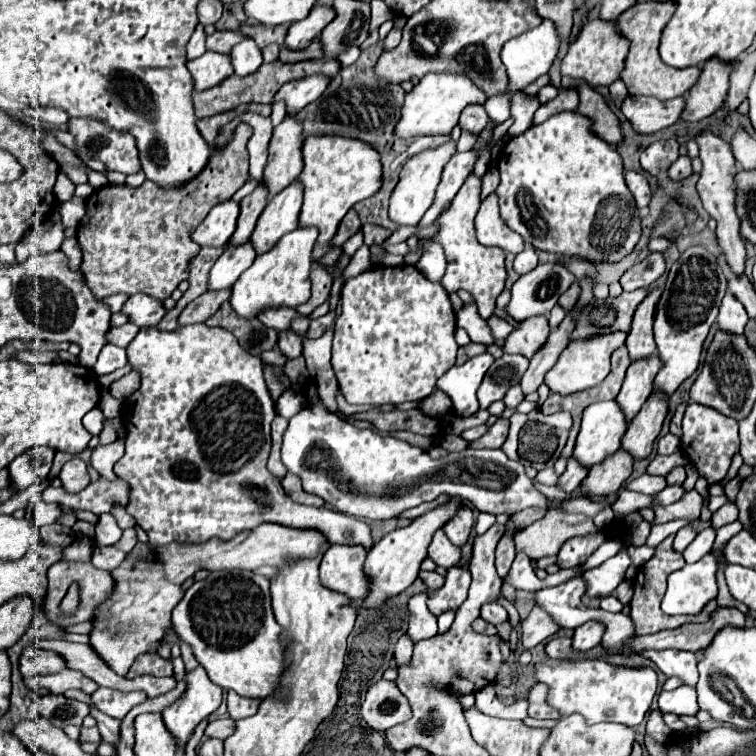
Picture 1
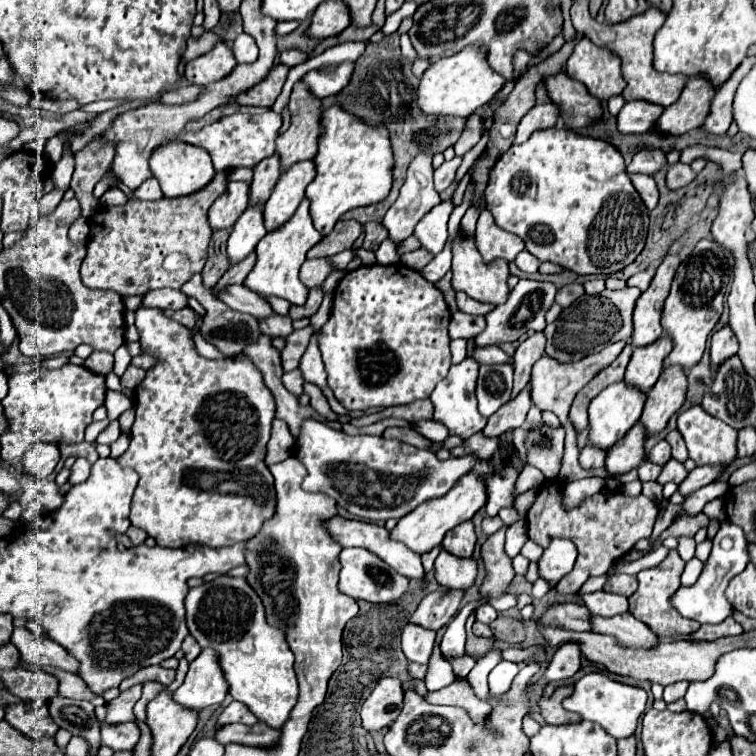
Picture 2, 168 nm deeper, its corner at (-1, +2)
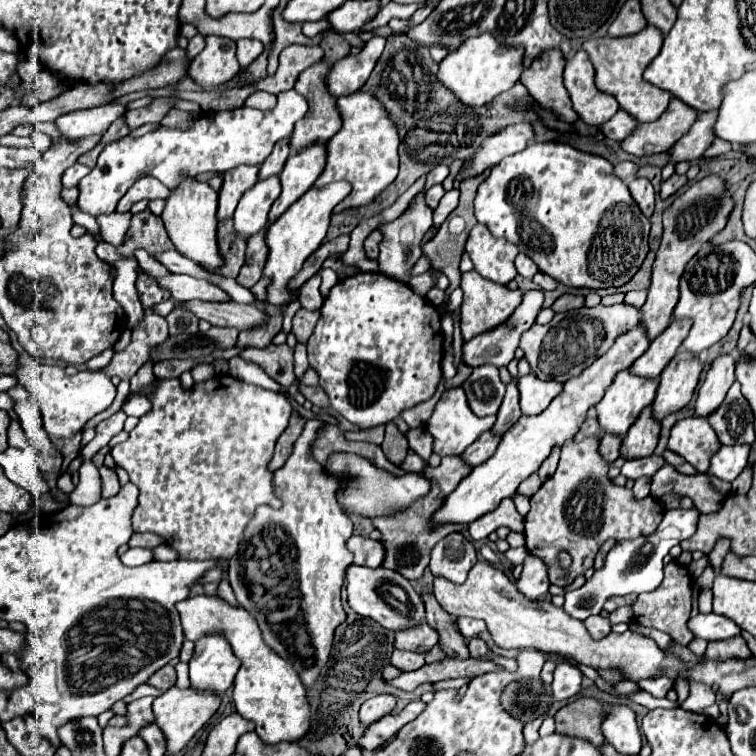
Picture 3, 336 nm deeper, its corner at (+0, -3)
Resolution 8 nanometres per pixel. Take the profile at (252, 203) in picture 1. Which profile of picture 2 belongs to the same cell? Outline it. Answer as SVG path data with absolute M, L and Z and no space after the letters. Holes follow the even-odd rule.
M277 154L271 158L263 158L259 166L253 168L253 182L251 182L251 204L267 202L275 182L281 176L281 160Z

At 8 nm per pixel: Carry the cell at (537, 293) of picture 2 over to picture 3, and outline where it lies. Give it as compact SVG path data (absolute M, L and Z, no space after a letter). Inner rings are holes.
M542 291L522 293L522 303L514 309L514 313L504 323L500 323L498 327L494 327L490 331L484 331L484 333L476 335L474 339L470 339L468 343L464 343L464 349L462 349L464 351L464 363L468 363L470 367L478 367L478 365L484 365L484 363L490 363L490 365L496 365L496 367L508 365L514 359L514 351L520 343L520 335L536 323L536 317L542 309L542 301L544 301Z

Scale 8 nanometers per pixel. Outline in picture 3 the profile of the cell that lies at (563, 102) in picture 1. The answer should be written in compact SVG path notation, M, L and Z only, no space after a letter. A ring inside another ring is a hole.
M532 123L508 125L500 133L486 139L482 143L482 147L478 147L472 165L468 169L462 167L456 179L466 179L466 177L472 177L472 175L478 175L484 169L498 165L506 155L512 155L512 153L526 149L526 145L530 145L532 141L534 141Z

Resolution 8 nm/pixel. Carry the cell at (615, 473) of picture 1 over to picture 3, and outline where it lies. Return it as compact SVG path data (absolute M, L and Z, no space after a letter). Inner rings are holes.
M642 411L642 419L630 427L630 435L622 441L620 457L626 461L648 457L654 453L660 435L660 423L652 419L652 411Z

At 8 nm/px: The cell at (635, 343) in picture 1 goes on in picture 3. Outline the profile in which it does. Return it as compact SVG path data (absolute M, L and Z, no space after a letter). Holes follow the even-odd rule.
M708 175L694 185L690 185L674 203L664 211L664 235L660 241L660 249L656 253L656 261L652 267L652 285L648 289L648 299L642 305L640 323L648 333L648 339L656 339L672 321L672 311L678 301L678 281L684 273L686 263L698 249L708 243L728 219L734 203L730 195L726 195L724 181L718 175Z

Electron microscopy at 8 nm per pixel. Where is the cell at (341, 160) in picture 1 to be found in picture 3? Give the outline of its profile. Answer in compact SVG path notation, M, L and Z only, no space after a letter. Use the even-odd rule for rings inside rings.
M356 91L352 95L338 99L338 111L342 117L342 129L326 143L326 167L316 179L314 187L326 187L334 181L348 181L352 191L348 199L338 203L332 213L342 213L344 209L370 205L398 175L398 131L390 121L382 103L378 103L372 93Z

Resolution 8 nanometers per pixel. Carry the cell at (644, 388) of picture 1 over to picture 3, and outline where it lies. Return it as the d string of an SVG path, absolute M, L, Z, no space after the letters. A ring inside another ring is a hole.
M672 321L670 327L650 343L650 347L632 363L628 371L644 379L658 379L670 359L678 353L678 347L686 339L688 331L690 321Z

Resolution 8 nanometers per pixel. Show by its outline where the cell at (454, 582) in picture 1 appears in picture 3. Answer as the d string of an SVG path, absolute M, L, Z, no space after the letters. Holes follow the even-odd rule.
M422 621L416 627L408 627L396 633L394 647L408 651L430 651L438 643L438 631Z

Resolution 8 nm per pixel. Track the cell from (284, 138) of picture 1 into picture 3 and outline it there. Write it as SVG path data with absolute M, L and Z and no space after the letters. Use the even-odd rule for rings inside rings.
M320 61L312 67L308 67L306 71L300 73L294 89L308 101L308 113L294 125L294 133L290 137L290 151L292 153L300 153L302 149L314 145L314 143L326 143L334 133L338 133L342 121L340 121L340 115L338 115L338 109L336 109L336 99L326 91L326 83L324 83L324 77L326 77L326 71L330 69L328 63Z

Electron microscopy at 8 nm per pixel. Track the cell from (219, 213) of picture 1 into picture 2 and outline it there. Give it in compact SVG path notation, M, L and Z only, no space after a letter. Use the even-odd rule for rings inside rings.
M231 182L227 190L211 204L209 208L209 226L213 230L231 228L239 214L249 204L249 184L247 182Z

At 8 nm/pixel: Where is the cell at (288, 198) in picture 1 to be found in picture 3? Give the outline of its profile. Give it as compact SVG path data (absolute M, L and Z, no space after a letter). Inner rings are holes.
M314 143L308 149L290 155L282 173L280 173L280 181L282 181L282 193L280 197L274 201L272 209L270 209L270 223L274 223L292 203L296 203L318 179L318 175L324 171L324 143Z

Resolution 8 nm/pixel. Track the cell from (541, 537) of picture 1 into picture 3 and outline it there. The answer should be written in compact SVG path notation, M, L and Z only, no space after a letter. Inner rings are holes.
M584 439L580 443L566 441L562 445L562 455L556 473L542 483L542 487L530 497L530 513L524 519L524 535L526 535L526 547L532 555L544 559L550 563L550 583L566 587L574 581L574 577L584 575L584 571L594 567L594 557L604 541L616 539L616 541L632 541L638 537L646 537L656 531L664 515L664 507L654 497L648 495L644 499L636 499L632 489L626 487L614 487L608 477L608 463L602 463L602 457L598 455L598 441L596 439ZM558 551L570 551L572 553L572 565L568 571L558 569L556 555Z

